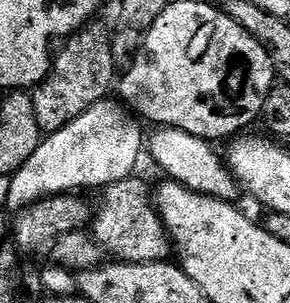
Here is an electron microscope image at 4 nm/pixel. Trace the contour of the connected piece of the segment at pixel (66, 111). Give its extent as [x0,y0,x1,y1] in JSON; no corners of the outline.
[31,28,118,135]

